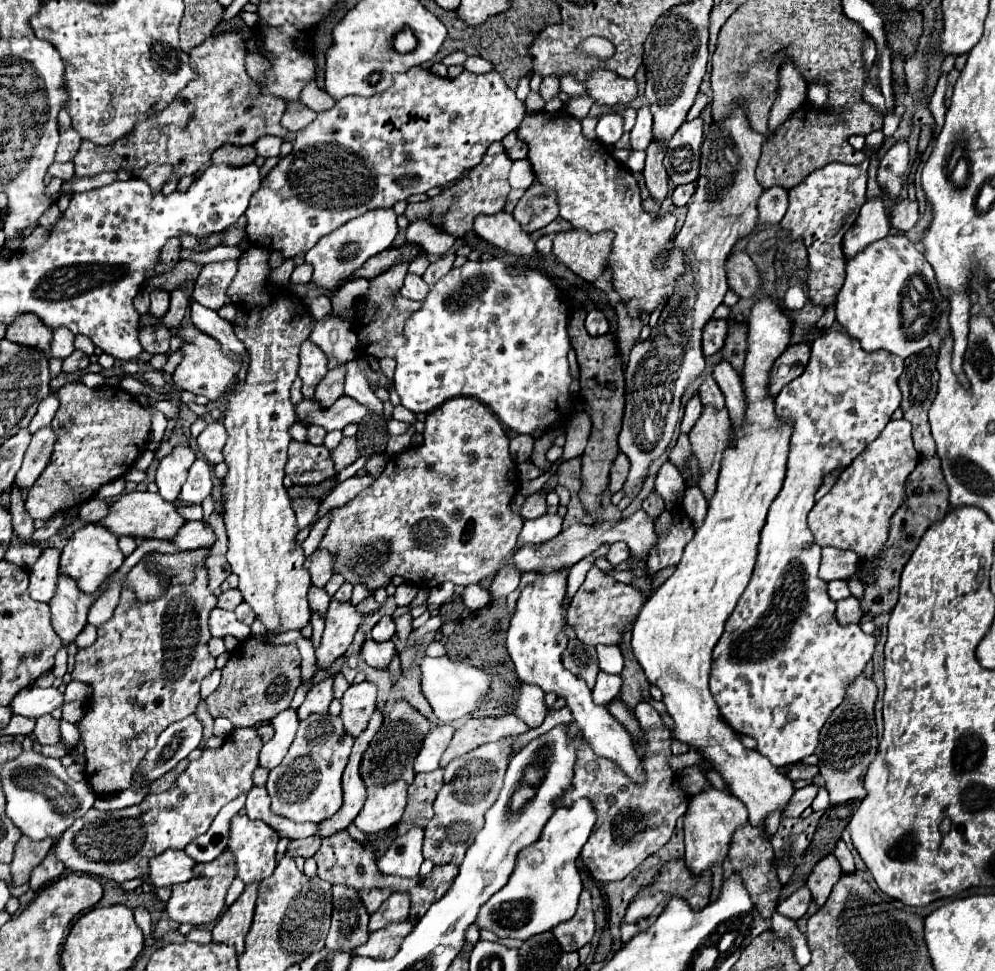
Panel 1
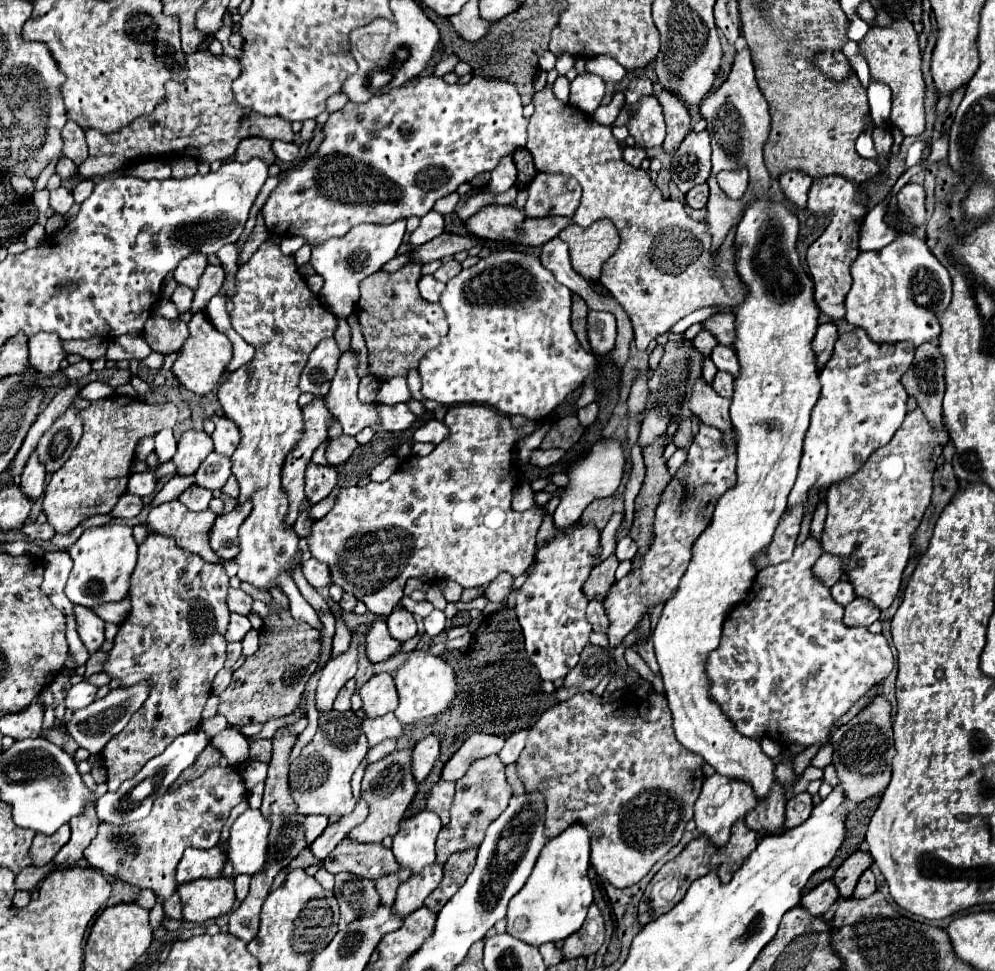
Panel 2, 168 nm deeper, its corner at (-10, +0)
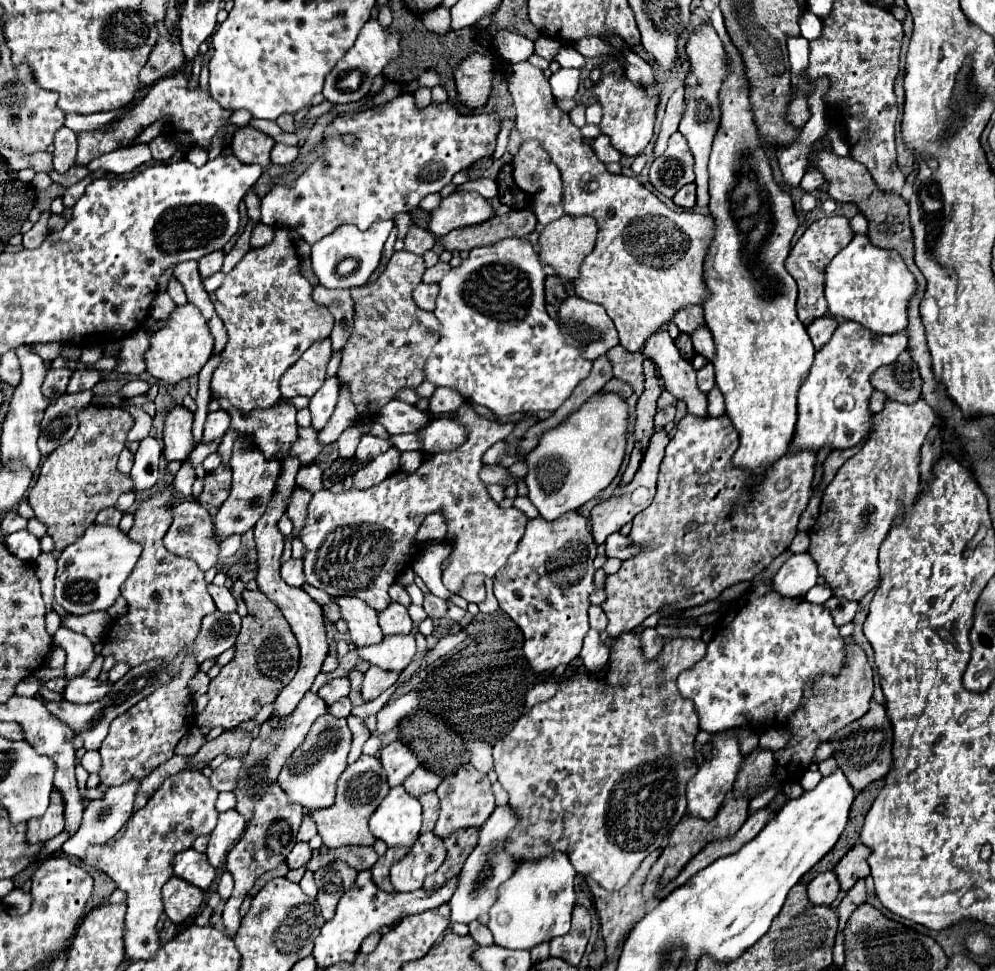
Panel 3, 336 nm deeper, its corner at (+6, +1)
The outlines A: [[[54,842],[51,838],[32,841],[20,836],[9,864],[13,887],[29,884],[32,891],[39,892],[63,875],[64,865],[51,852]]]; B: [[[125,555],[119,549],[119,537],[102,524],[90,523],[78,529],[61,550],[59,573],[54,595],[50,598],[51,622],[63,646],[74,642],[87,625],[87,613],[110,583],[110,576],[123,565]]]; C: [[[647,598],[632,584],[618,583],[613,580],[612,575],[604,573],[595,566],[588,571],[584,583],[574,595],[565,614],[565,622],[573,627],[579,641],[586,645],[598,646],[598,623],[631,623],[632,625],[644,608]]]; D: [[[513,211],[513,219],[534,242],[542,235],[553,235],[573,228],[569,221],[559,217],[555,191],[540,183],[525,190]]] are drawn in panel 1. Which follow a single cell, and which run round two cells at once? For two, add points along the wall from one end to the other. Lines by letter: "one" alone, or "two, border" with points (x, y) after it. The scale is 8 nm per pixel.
A: two, border (50, 852), (31, 871), (29, 883)
B: two, border (59, 572), (69, 575), (78, 588), (86, 593), (93, 593), (109, 578)
C: one
D: two, border (558, 216), (542, 228), (529, 234)

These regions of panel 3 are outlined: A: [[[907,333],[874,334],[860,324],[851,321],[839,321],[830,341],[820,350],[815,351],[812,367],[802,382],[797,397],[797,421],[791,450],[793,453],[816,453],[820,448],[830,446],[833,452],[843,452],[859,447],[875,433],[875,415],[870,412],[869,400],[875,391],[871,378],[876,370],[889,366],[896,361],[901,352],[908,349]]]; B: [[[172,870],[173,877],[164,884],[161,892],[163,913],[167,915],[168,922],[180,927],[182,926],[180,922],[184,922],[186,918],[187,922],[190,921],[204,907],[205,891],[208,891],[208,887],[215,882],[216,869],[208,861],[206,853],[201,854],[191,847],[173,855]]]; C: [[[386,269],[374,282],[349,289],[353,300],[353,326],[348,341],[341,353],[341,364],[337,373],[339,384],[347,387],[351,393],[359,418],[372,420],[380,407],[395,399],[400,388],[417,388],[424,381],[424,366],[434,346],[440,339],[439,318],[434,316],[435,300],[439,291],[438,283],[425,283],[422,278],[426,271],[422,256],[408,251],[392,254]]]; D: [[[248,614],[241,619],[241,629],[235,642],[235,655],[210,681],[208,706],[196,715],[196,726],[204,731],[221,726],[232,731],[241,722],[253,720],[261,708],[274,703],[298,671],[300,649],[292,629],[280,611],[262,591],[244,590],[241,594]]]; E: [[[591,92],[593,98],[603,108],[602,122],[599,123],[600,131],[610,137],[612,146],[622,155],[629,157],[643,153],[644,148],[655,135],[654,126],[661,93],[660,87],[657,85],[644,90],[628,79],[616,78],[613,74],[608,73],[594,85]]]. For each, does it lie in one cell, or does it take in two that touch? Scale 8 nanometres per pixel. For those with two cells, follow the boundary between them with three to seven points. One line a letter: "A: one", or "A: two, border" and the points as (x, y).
A: one
B: two, border (173, 877), (181, 877), (205, 890)
C: two, border (423, 281), (412, 290), (412, 299), (420, 308), (432, 311)
D: one
E: one

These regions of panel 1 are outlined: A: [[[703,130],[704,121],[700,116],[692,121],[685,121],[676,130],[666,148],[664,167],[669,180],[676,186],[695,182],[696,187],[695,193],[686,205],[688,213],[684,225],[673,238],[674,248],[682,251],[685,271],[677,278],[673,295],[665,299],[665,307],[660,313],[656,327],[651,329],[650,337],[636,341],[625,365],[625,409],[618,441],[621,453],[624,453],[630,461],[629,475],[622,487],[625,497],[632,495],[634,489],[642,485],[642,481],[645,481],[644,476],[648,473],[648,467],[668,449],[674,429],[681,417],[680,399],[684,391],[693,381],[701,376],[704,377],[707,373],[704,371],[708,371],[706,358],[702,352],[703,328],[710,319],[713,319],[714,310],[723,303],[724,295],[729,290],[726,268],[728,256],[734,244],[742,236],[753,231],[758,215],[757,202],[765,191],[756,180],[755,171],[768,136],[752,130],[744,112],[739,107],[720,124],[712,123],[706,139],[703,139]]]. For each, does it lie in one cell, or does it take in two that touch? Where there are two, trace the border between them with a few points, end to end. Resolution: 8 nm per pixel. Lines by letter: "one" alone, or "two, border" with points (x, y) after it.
A: two, border (703, 139), (700, 147), (699, 169), (695, 182)

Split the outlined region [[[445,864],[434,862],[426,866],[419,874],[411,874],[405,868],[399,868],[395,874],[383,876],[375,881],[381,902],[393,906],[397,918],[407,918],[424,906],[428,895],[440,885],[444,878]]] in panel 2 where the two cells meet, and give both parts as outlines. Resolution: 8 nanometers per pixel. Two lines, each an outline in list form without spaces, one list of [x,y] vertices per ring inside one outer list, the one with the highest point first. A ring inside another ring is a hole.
[[[434,862],[426,866],[419,874],[411,874],[408,880],[400,884],[396,899],[393,903],[393,914],[397,918],[407,918],[424,906],[428,895],[440,885],[444,878],[445,864]]]
[[[399,868],[395,874],[378,878],[377,881],[375,881],[375,887],[379,893],[381,902],[387,906],[393,905],[400,884],[408,880],[410,875],[411,871],[405,870],[405,868]]]

